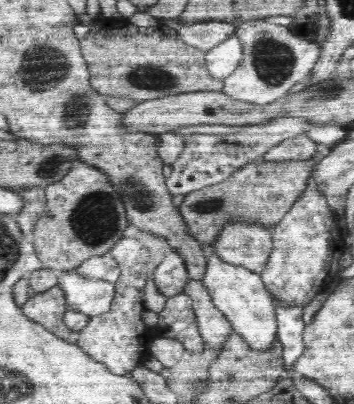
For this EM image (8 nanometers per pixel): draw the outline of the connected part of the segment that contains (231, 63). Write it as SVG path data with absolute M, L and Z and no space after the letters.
M233 35L213 47L205 54L207 71L217 81L226 80L233 70L242 62L242 45L240 39Z

